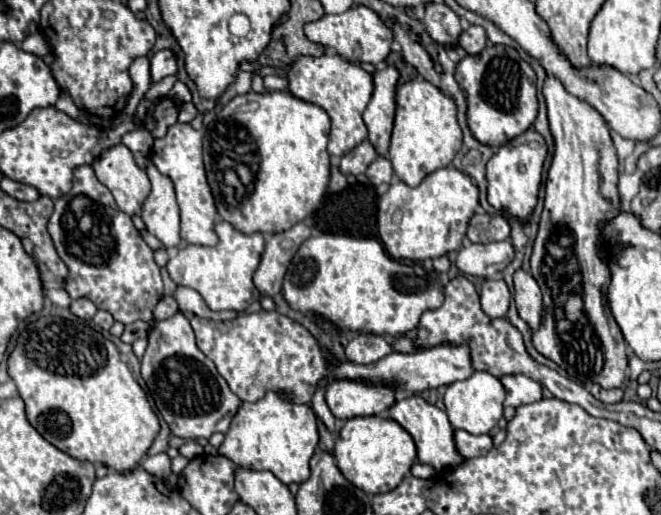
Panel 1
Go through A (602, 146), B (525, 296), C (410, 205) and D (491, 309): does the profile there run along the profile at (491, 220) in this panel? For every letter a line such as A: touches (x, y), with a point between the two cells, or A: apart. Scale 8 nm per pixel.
A: apart
B: apart
C: touches (469, 222)
D: apart

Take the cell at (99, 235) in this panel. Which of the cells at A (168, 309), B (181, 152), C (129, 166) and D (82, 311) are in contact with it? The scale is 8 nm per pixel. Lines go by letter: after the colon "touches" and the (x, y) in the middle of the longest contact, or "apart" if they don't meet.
A: touches (154, 307)
B: apart
C: touches (109, 191)
D: touches (88, 298)

